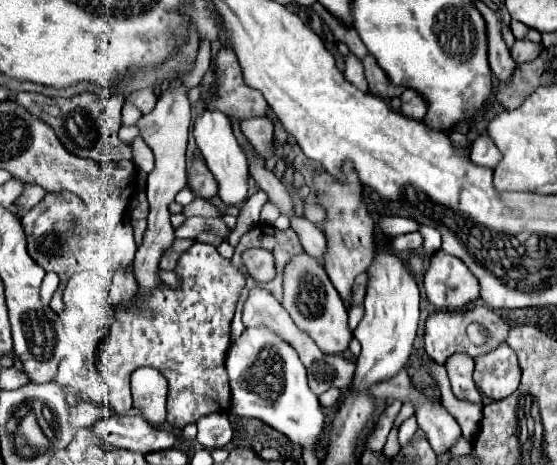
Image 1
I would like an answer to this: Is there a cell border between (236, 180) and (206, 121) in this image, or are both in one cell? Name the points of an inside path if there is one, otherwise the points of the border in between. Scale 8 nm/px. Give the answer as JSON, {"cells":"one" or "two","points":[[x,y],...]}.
{"cells":"one","points":[[233,156],[212,141]]}

